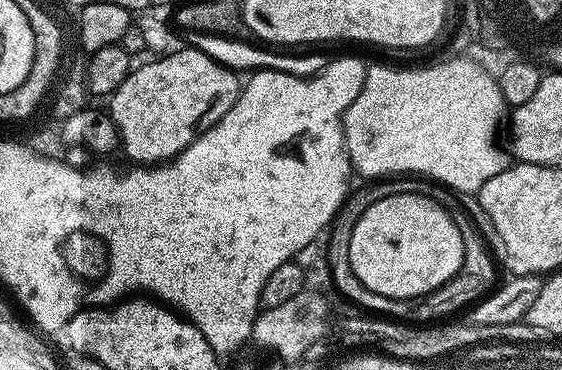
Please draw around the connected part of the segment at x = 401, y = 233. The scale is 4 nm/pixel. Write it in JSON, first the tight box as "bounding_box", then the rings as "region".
{"bounding_box":[348,193,466,299],"region":[[[418,193],[395,194],[372,202],[360,214],[348,258],[368,290],[390,299],[412,299],[436,290],[460,270],[466,244],[463,229],[434,198]]]}

